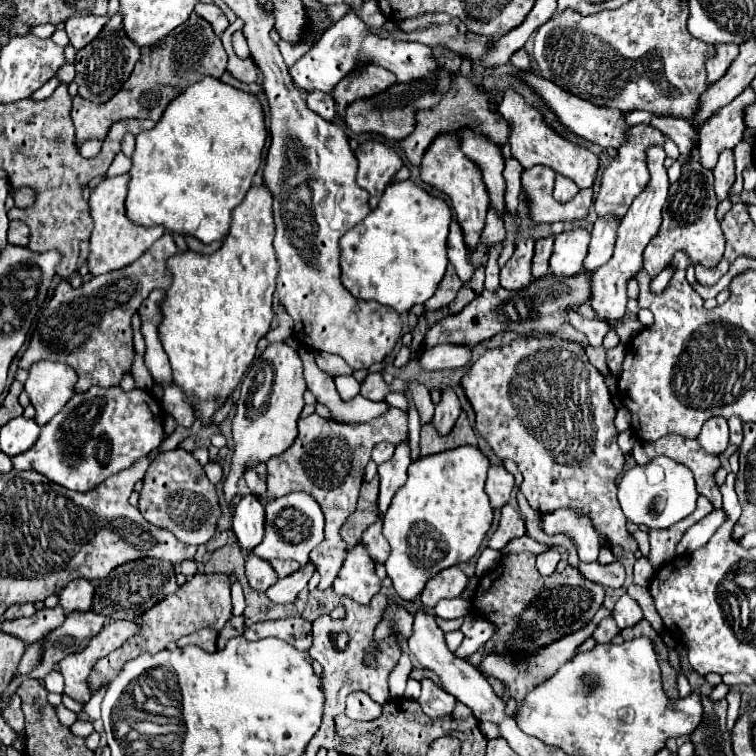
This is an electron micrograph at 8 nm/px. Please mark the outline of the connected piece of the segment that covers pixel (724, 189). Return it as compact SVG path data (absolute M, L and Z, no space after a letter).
M724 149L720 153L720 159L718 159L718 165L714 167L714 189L716 189L716 195L718 195L718 201L724 201L730 193L730 187L736 179L736 173L734 173L734 151L732 149Z

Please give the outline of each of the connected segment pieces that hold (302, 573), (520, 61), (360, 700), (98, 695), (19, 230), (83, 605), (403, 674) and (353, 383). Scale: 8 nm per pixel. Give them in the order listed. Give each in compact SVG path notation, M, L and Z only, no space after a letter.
M306 565L306 567L300 567L296 573L284 577L284 579L278 579L270 589L266 589L266 597L274 603L292 603L296 599L296 595L308 585L310 577L314 573L314 565Z
M520 49L518 53L514 53L514 55L510 57L510 63L512 63L514 67L522 69L522 71L530 71L530 67L532 67L532 61L530 61L530 55L526 53L526 49Z
M358 691L350 693L348 705L346 705L346 715L354 721L370 721L378 718L382 714L382 705L370 699L369 695Z
M106 685L100 689L100 691L96 691L94 695L92 695L92 699L84 705L84 713L88 715L88 719L90 721L96 721L98 717L100 717L100 703L102 703L102 697L106 695Z
M10 221L8 243L24 247L24 245L28 245L28 237L30 237L30 231L28 231L28 225L24 221Z
M78 578L70 581L70 585L62 589L62 593L58 593L58 599L60 599L60 607L66 613L72 613L72 611L84 613L84 611L90 611L92 595L94 595L94 585L84 578Z
M402 653L398 665L394 667L394 671L392 671L392 675L390 675L390 693L392 693L392 697L404 695L406 681L408 681L408 671L410 671L410 667L408 667L408 657L410 657L408 653Z
M340 375L334 381L336 381L336 389L342 399L352 399L360 393L360 383L352 375Z

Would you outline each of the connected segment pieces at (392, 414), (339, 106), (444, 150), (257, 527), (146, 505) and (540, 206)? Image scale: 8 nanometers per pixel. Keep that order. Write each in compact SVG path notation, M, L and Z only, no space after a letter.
M390 407L386 413L382 413L382 417L376 417L374 421L366 421L366 423L340 423L334 419L324 419L318 413L312 413L306 419L298 421L298 437L294 439L294 443L284 453L280 453L278 457L272 457L266 463L268 465L268 481L266 483L268 483L268 497L270 499L284 497L286 493L292 493L292 491L306 491L306 493L314 495L314 499L320 503L320 507L324 511L326 539L310 553L310 559L320 573L317 589L327 589L332 586L346 558L348 550L346 543L340 536L340 527L344 525L346 517L350 513L354 513L354 509L356 509L356 501L360 497L360 485L364 481L364 467L370 461L372 447L382 441L390 441L396 445L396 443L404 441L406 437L408 437L408 415L396 407Z
M366 65L362 69L350 71L332 91L336 99L336 111L340 117L344 117L344 109L348 103L360 99L360 97L370 97L374 93L386 91L390 85L396 83L394 73L378 67L378 65Z
M456 133L434 139L434 145L430 145L430 149L426 149L426 153L422 157L420 175L422 175L424 183L434 185L436 189L440 189L442 193L446 193L450 197L450 205L464 231L464 241L470 249L474 249L480 239L480 233L484 229L490 197L486 193L486 183L482 181L482 173L478 173L478 165L474 165L474 161L470 161L462 153L462 149L458 149Z
M254 493L242 495L234 507L232 529L238 545L252 551L264 537L264 499Z
M184 449L164 451L154 457L144 475L138 509L146 521L168 529L186 545L208 543L218 529L218 519L222 517L216 487L208 481L202 465Z
M534 165L522 173L522 189L530 199L530 215L536 223L574 221L588 215L592 203L592 189L582 189L576 199L560 203L552 197L554 191L554 169L546 165Z

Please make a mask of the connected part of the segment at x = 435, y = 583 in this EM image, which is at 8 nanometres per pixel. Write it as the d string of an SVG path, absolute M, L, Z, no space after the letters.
M450 567L438 573L438 577L432 577L426 583L426 589L420 595L420 601L426 609L434 609L440 599L452 599L458 597L468 585L468 577L458 569Z

